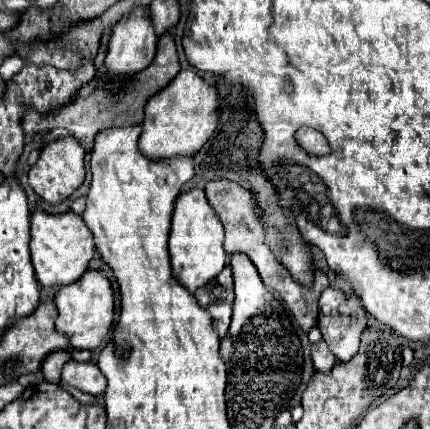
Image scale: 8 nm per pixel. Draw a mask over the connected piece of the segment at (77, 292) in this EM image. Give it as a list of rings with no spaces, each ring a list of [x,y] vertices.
[[[87,270],[77,282],[57,290],[55,306],[59,312],[55,328],[69,336],[71,346],[77,350],[95,350],[101,346],[113,324],[115,292],[111,288],[111,280],[105,276],[103,270]]]

